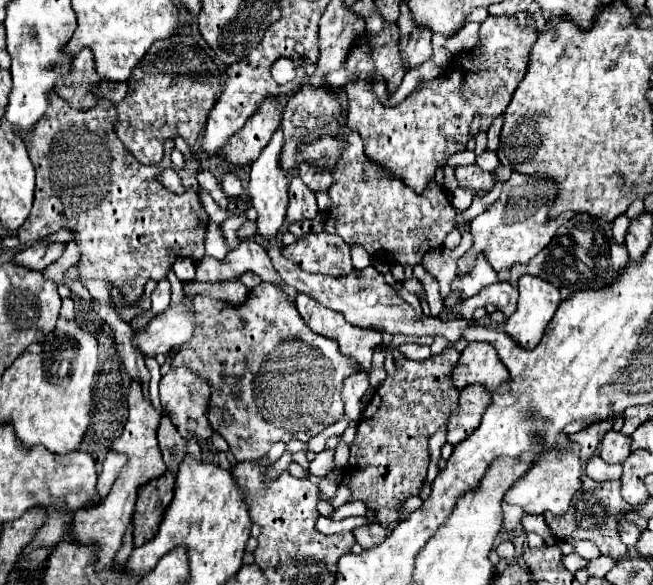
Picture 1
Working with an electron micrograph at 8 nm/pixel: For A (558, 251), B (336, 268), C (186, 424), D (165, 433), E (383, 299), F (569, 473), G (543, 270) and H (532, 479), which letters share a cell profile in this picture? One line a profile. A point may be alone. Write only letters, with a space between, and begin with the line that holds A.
A G
B
C
D
E
F H

